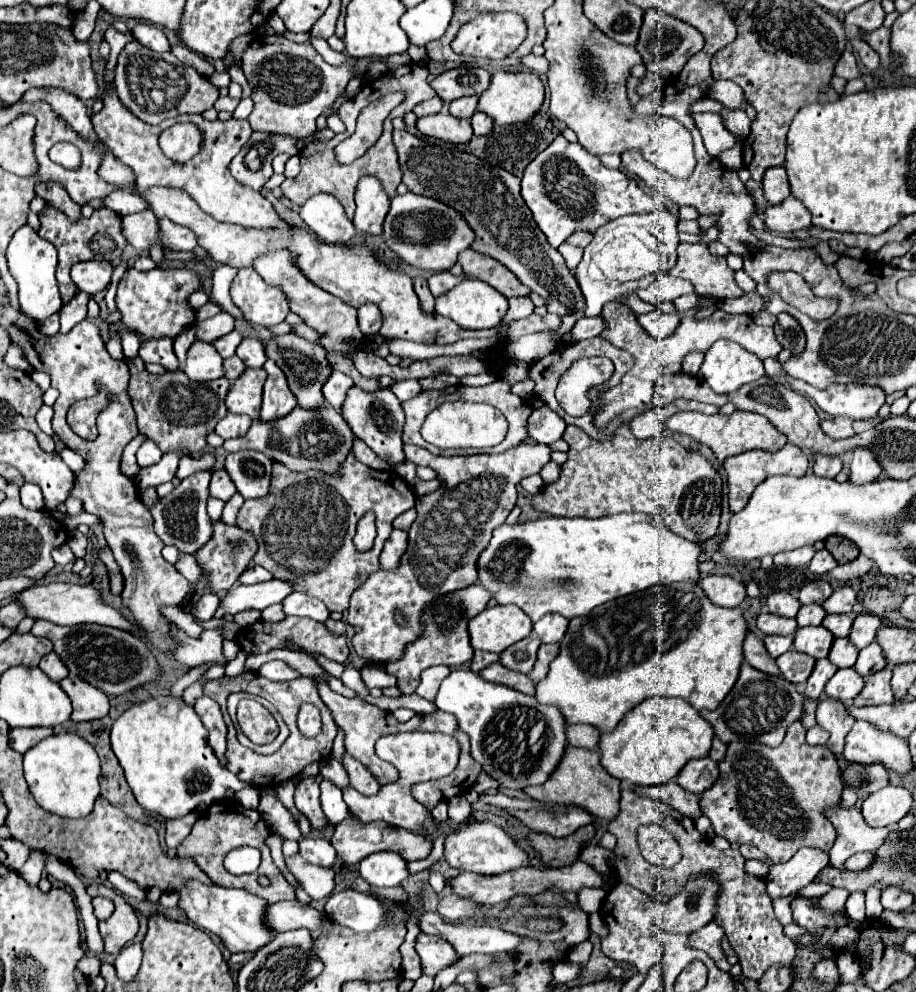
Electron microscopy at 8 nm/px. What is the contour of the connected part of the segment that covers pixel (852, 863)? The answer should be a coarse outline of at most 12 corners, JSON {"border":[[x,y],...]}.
{"border":[[856,853],[846,861],[848,871],[868,869],[874,853]]}

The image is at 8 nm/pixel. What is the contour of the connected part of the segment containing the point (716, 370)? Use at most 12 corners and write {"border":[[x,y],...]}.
{"border":[[726,339],[706,351],[698,379],[734,393],[764,377],[762,361]]}

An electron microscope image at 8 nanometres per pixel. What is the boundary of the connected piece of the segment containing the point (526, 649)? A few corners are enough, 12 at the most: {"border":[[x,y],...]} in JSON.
{"border":[[530,635],[500,653],[508,669],[530,675],[540,639]]}

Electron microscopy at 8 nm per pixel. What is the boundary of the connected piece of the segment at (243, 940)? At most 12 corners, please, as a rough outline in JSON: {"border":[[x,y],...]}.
{"border":[[188,881],[180,909],[230,953],[276,937],[268,903],[244,889]]}

